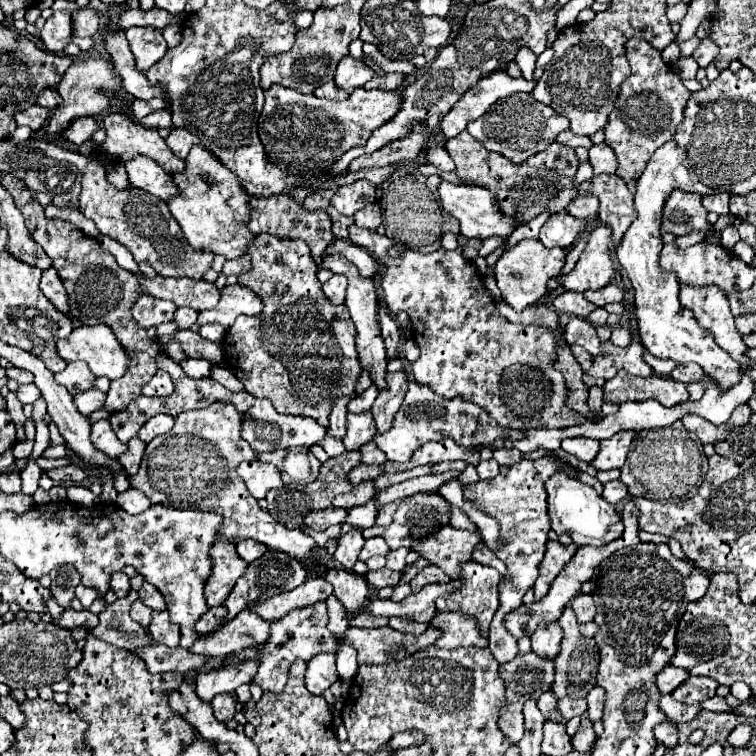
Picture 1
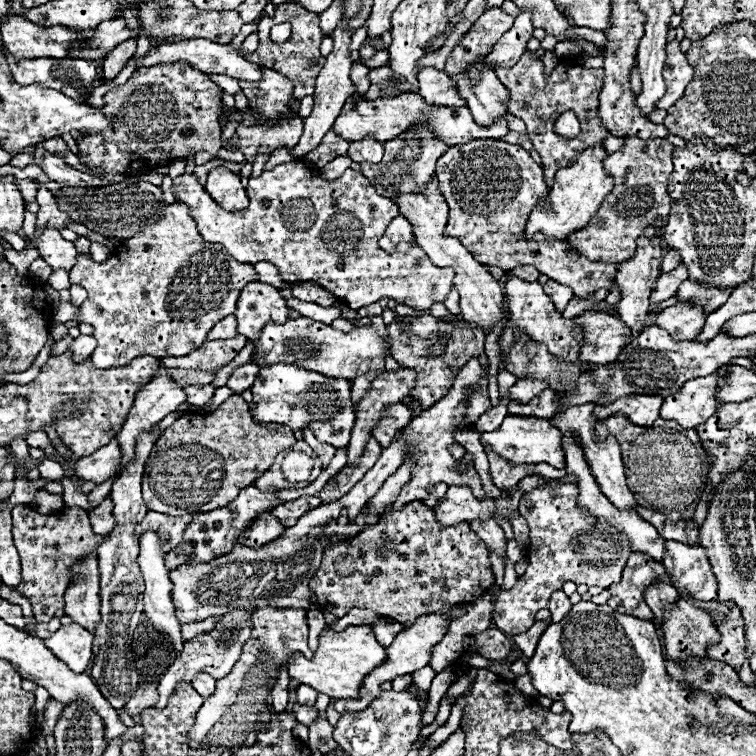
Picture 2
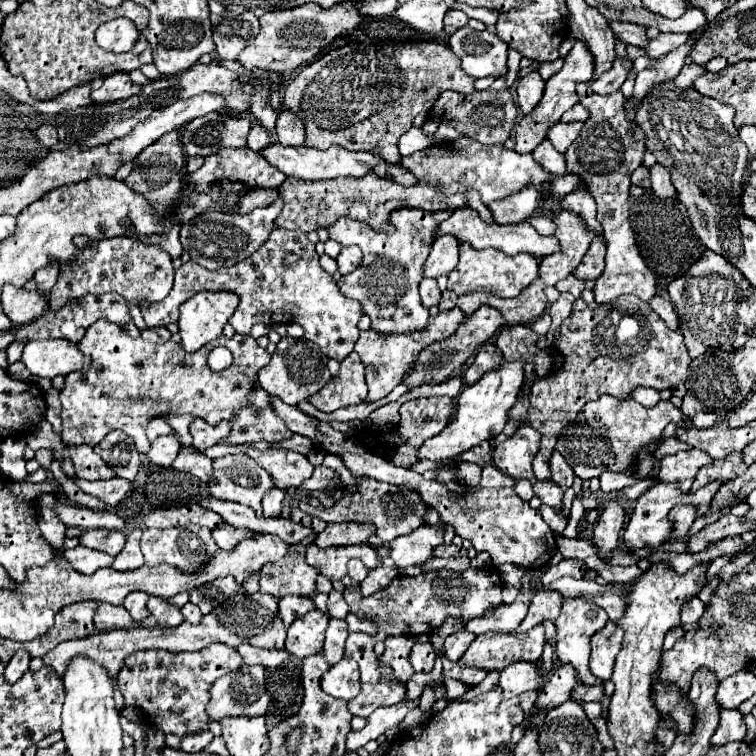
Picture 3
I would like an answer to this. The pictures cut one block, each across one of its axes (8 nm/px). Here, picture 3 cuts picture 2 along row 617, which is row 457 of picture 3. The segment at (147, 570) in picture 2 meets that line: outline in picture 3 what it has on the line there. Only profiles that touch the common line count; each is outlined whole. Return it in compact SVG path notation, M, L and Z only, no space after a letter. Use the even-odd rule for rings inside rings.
M160 436L152 442L148 450L148 460L158 466L170 466L178 456L178 450L180 450L180 442L176 442L176 438Z

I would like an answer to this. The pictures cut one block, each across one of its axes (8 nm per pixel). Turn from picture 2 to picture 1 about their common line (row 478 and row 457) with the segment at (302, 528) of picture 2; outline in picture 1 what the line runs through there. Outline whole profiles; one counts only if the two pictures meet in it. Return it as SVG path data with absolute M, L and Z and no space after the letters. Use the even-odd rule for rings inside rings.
M368 442L360 448L360 454L362 454L362 462L364 464L384 464L386 462L386 456L380 454L380 450L376 448L374 442Z

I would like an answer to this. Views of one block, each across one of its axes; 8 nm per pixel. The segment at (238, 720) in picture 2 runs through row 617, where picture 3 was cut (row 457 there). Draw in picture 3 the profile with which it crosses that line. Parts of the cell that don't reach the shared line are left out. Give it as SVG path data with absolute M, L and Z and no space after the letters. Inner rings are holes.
M285 449L250 450L247 455L253 458L273 478L276 488L290 490L300 488L314 472L314 466L306 456Z

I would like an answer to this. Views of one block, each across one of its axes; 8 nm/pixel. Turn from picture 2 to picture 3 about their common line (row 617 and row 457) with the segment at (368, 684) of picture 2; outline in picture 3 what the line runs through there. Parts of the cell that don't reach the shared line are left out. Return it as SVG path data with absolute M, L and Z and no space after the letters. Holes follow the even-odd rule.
M504 360L498 368L490 370L488 374L482 374L482 378L476 384L466 386L462 390L462 394L458 396L458 408L456 408L454 420L440 434L436 434L434 438L430 438L422 444L422 448L418 450L418 458L420 460L454 458L454 456L470 450L472 446L500 434L506 424L506 414L514 406L522 384L524 384L524 364L520 360L516 360L516 362Z

